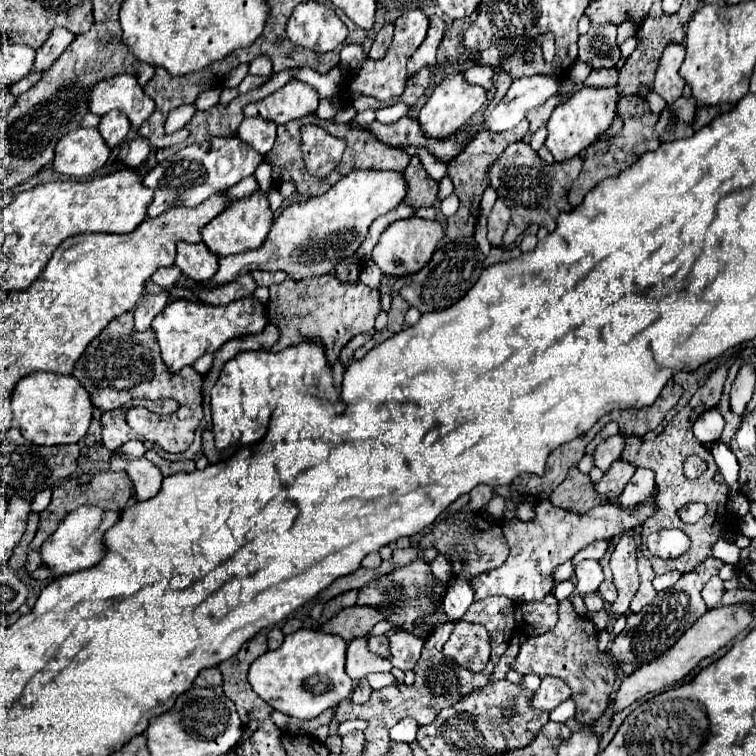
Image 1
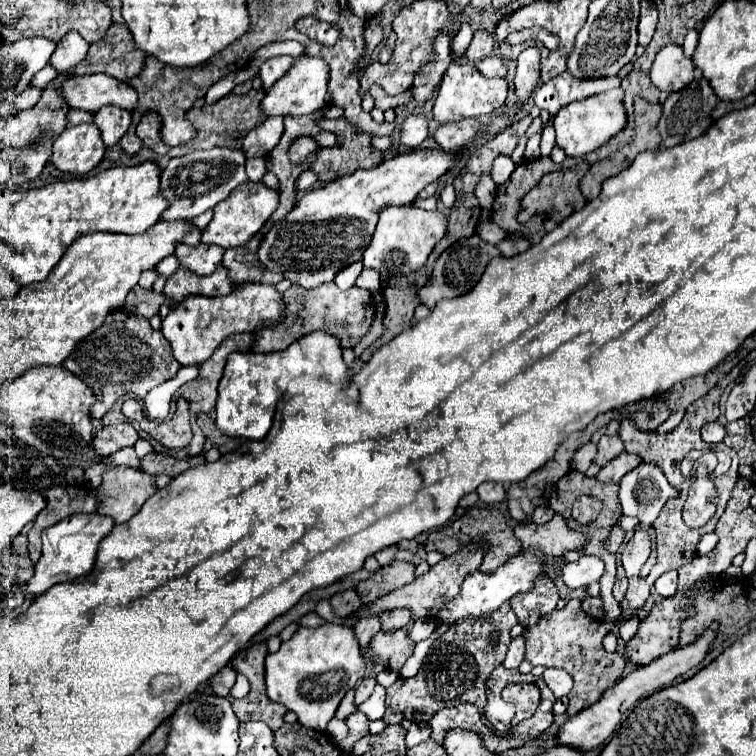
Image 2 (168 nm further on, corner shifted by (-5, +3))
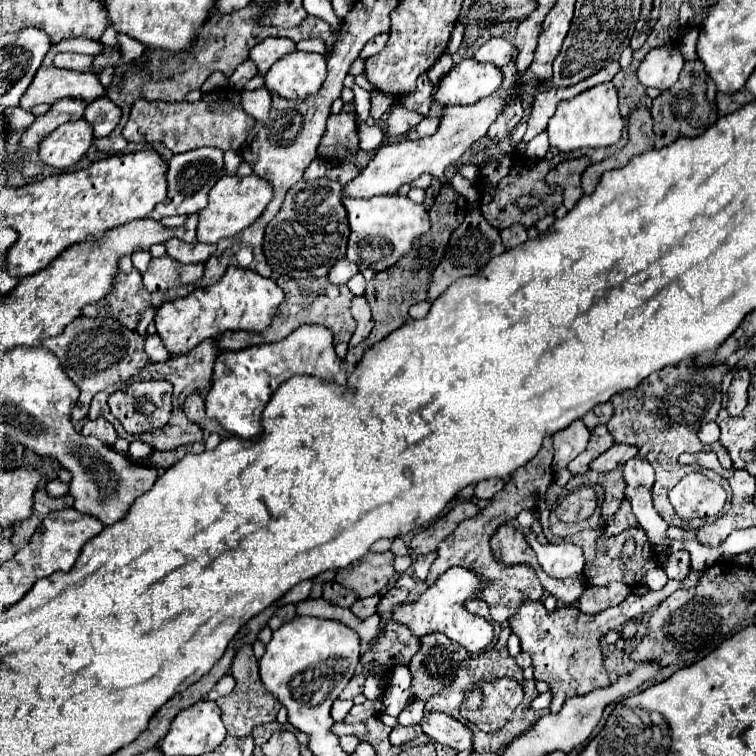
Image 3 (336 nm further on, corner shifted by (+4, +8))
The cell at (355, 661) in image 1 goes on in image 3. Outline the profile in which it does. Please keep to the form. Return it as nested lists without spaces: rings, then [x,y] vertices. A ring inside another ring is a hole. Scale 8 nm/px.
[[[371,595],[371,597],[365,597],[365,599],[357,599],[357,603],[351,607],[351,611],[357,615],[357,617],[369,617],[377,611],[377,603],[381,601],[381,595]]]

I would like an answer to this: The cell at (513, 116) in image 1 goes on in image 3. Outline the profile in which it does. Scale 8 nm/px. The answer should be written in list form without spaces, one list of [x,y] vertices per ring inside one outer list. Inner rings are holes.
[[[425,117],[419,125],[415,125],[409,133],[407,133],[407,139],[423,139],[423,137],[429,137],[433,135],[433,131],[437,129],[437,123],[439,123],[439,117]]]

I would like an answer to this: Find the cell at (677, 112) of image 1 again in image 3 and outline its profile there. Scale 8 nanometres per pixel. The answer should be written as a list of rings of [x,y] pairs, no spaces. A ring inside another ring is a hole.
[[[687,61],[683,65],[679,81],[667,91],[663,91],[657,99],[653,99],[651,117],[655,131],[655,147],[665,147],[677,141],[679,137],[697,137],[719,119],[715,93],[701,61]]]

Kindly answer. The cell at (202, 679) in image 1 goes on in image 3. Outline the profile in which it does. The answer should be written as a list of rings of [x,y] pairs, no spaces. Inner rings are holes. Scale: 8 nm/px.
[[[225,675],[225,677],[219,679],[219,683],[209,691],[207,699],[209,699],[209,701],[215,701],[215,699],[219,699],[219,697],[223,697],[223,695],[229,695],[229,693],[233,691],[233,687],[235,687],[235,679],[233,679],[231,675]]]

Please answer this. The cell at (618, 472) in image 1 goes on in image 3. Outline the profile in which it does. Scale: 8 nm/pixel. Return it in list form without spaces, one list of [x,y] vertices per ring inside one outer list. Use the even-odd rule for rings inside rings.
[[[615,443],[613,447],[609,447],[605,453],[601,453],[593,463],[591,469],[593,471],[611,471],[615,467],[621,467],[625,461],[629,461],[631,457],[637,455],[637,447],[633,445],[619,445]]]

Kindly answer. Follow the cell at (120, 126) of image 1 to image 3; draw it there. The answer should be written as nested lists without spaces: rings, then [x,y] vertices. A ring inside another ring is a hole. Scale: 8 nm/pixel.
[[[99,97],[87,105],[83,117],[85,121],[91,123],[93,135],[101,139],[107,137],[117,127],[121,119],[121,109],[113,101],[109,101],[109,97]]]

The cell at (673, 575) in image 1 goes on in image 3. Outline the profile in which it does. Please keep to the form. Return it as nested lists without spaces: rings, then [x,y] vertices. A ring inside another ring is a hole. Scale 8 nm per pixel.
[[[651,567],[651,569],[647,569],[647,573],[645,573],[645,583],[647,583],[647,587],[649,587],[651,591],[659,591],[659,589],[665,587],[667,575],[665,575],[665,571],[663,571],[661,567]]]

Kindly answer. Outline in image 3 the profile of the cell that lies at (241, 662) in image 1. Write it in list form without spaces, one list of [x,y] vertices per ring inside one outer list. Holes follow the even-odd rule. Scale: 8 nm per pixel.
[[[245,645],[245,647],[241,647],[237,651],[237,655],[233,659],[233,679],[237,681],[235,689],[227,697],[221,697],[221,699],[215,701],[219,705],[219,709],[221,709],[221,721],[223,721],[225,729],[227,729],[227,733],[229,735],[237,735],[237,737],[245,737],[245,735],[249,735],[253,731],[253,727],[269,723],[269,721],[275,721],[277,711],[283,705],[261,683],[257,659],[253,655],[251,645]]]

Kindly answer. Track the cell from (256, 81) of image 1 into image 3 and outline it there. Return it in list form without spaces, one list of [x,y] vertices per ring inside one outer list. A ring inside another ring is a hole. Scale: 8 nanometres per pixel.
[[[269,37],[263,43],[259,43],[257,47],[253,47],[251,61],[259,67],[259,75],[265,75],[275,61],[279,61],[283,55],[293,53],[293,51],[295,51],[295,41]]]

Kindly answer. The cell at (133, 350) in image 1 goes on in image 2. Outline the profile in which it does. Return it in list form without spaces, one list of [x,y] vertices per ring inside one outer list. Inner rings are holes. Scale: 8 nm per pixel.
[[[124,310],[108,314],[104,324],[74,348],[64,366],[84,380],[96,394],[98,400],[92,406],[92,416],[98,420],[114,406],[120,396],[132,392],[144,398],[154,386],[174,378],[182,368],[174,360],[170,342],[164,340],[162,332],[154,330],[144,316],[134,316]]]

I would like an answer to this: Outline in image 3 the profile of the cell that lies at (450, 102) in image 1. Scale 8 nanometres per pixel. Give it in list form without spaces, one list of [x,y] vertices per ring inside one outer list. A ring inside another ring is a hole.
[[[467,57],[441,79],[435,101],[441,105],[471,105],[499,89],[501,81],[503,71],[497,65]]]

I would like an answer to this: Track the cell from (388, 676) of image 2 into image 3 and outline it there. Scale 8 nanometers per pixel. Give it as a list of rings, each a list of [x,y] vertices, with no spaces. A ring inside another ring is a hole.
[[[367,677],[365,681],[365,687],[363,687],[363,695],[367,699],[379,699],[383,693],[383,687],[381,687],[381,681],[377,677]]]

